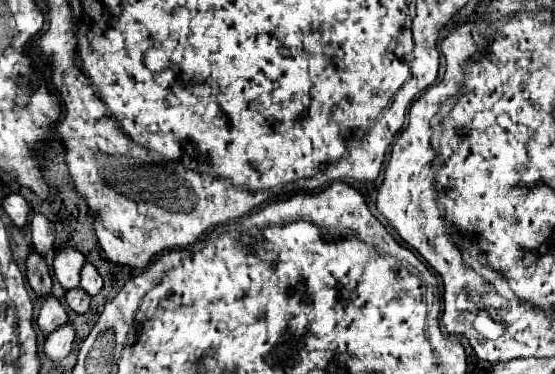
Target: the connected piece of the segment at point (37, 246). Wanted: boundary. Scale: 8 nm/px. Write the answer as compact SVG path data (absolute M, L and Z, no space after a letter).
M40 213L32 215L32 241L34 241L34 251L40 253L42 257L50 251L52 243L54 243L54 225Z

